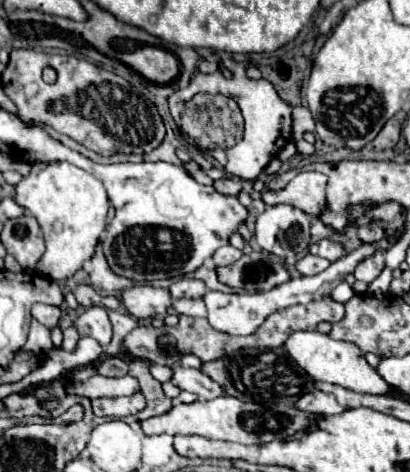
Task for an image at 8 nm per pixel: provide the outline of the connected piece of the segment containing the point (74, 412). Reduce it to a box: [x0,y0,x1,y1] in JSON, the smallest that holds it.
[51,404,83,424]

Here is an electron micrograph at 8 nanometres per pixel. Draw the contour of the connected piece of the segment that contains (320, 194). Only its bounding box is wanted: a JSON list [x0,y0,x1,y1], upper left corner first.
[263,172,325,218]

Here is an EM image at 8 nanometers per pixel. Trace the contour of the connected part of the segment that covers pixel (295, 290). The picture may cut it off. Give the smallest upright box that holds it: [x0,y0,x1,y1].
[203,236,391,336]

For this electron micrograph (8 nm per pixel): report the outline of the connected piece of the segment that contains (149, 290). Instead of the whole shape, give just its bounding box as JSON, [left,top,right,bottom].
[121,284,173,318]

